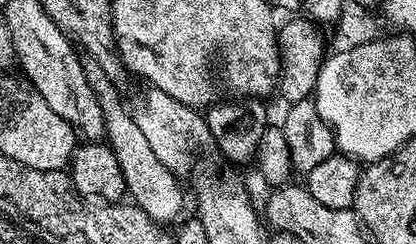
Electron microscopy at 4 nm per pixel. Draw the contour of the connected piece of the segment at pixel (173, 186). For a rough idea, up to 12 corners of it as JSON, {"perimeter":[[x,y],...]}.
{"perimeter":[[90,54],[81,60],[102,108],[104,137],[129,200],[156,222],[177,222],[179,178]]}

